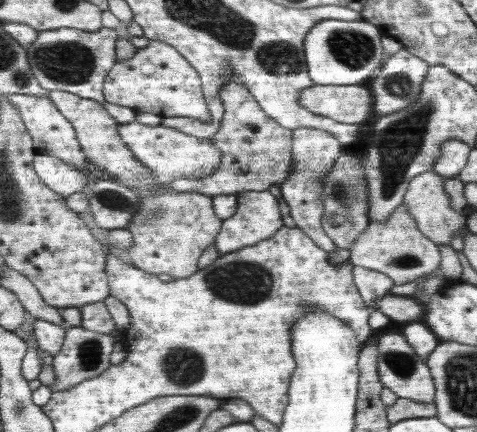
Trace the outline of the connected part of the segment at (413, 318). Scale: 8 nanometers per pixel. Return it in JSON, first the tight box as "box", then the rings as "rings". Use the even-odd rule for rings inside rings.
{"box":[372,294,426,323],"rings":[[[386,294],[377,297],[372,308],[382,312],[393,323],[412,323],[424,319],[426,305],[415,297]]]}

